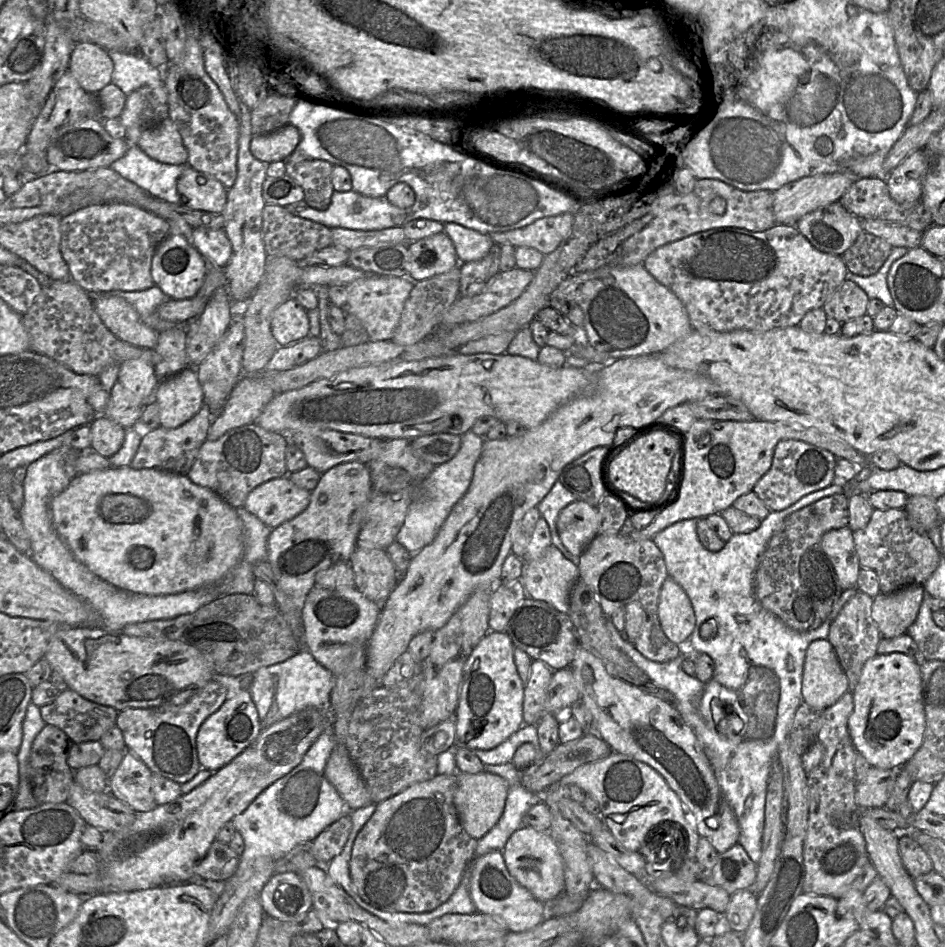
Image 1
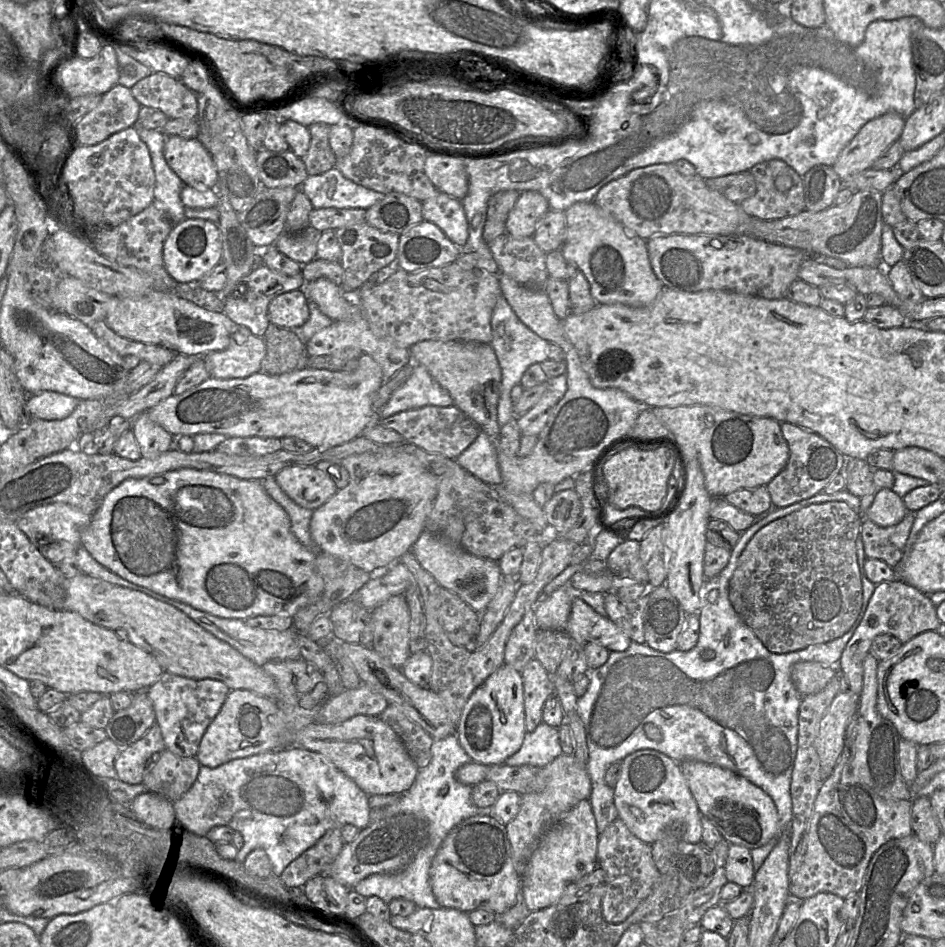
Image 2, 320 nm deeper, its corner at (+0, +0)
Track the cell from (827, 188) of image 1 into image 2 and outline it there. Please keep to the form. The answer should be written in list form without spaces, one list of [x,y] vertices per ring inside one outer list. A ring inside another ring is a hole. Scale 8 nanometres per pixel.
[[[889,112],[868,121],[856,136],[844,147],[836,162],[832,165],[841,180],[873,167],[875,161],[895,141],[898,141],[906,118],[896,112]]]

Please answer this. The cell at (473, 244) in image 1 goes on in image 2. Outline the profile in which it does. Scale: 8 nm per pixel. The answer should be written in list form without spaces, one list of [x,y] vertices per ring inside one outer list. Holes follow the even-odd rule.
[[[444,192],[422,202],[423,220],[435,224],[458,247],[468,240],[468,224],[462,203]]]

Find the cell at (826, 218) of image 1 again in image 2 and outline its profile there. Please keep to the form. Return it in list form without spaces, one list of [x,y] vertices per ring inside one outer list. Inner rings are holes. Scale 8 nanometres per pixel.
[[[817,165],[804,176],[805,209],[823,211],[834,204],[838,192],[843,188],[842,180],[832,166]]]

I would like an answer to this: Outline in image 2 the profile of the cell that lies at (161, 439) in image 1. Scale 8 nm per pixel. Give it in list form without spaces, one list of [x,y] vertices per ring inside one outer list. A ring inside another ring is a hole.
[[[238,326],[226,349],[209,352],[201,358],[211,378],[234,379],[260,372],[265,355],[263,337],[254,336],[247,328]]]

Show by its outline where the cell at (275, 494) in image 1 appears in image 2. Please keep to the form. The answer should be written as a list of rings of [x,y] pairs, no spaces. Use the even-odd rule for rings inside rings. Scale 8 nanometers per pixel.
[[[315,466],[286,467],[274,477],[290,499],[299,506],[313,511],[338,491],[336,484]]]

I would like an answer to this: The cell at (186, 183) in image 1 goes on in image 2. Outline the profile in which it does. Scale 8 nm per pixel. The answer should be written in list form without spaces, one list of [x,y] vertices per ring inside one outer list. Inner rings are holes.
[[[168,136],[164,143],[164,158],[184,185],[192,187],[192,183],[202,183],[208,189],[216,187],[215,164],[197,138]]]

